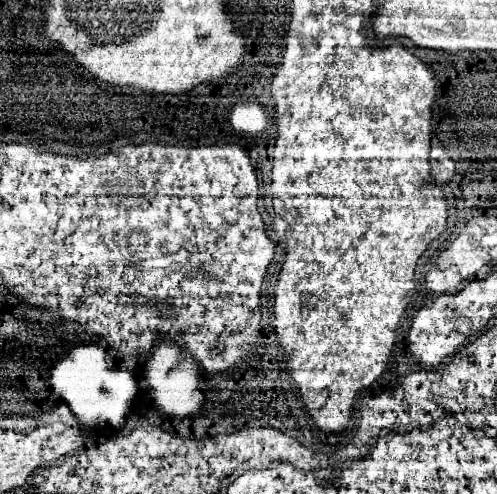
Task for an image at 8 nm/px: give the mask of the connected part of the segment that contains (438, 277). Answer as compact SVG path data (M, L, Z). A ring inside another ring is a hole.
M448 267L448 269L432 269L426 275L426 287L434 293L448 293L448 291L456 291L462 285L462 277L458 273L456 267Z

